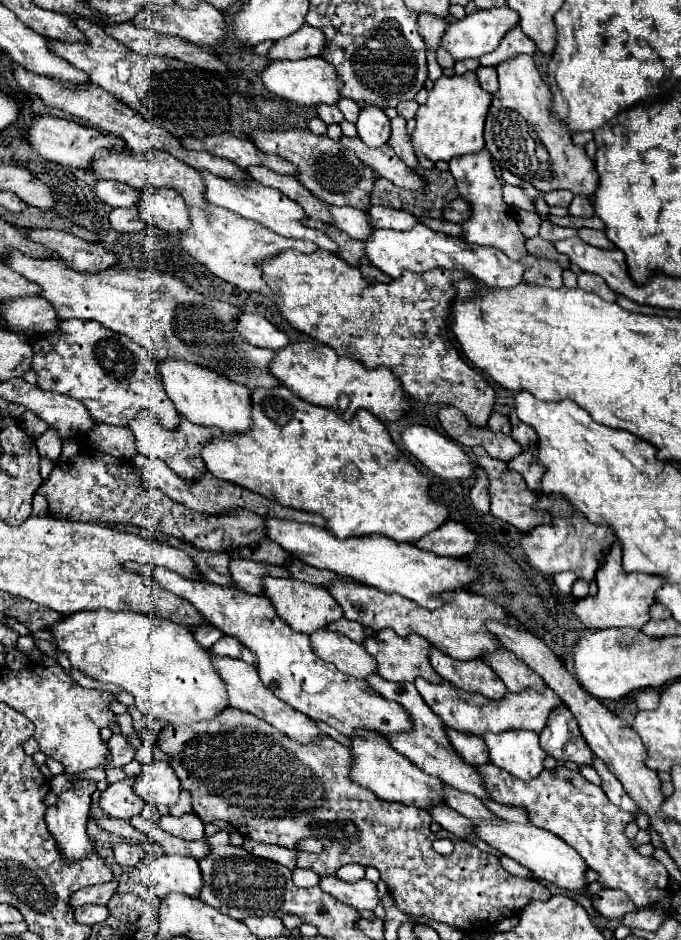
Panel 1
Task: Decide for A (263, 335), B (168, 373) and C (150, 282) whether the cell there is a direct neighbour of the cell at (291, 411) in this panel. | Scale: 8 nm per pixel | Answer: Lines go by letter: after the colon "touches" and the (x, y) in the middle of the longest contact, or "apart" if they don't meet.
A: apart
B: touches (250, 416)
C: touches (265, 387)

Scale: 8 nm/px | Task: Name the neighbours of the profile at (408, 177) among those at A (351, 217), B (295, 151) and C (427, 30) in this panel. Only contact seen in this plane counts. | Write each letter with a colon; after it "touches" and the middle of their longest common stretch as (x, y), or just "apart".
A: apart
B: touches (358, 158)
C: apart

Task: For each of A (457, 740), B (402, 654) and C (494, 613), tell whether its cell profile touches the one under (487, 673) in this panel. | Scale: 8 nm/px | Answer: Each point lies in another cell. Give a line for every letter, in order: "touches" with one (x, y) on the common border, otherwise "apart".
A: apart
B: touches (431, 665)
C: touches (454, 657)

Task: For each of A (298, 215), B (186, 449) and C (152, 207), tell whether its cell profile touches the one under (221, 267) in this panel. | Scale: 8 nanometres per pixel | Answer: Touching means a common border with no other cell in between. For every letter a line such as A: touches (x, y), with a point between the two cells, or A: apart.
A: touches (263, 225)
B: apart
C: touches (188, 223)

